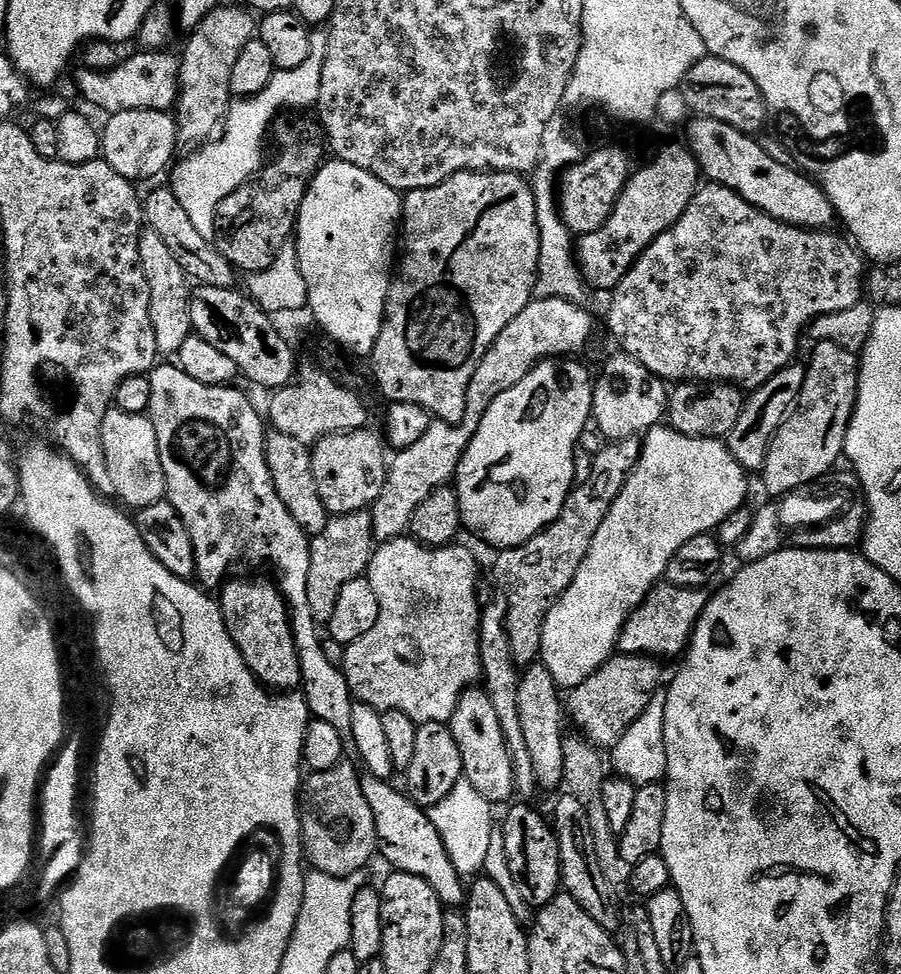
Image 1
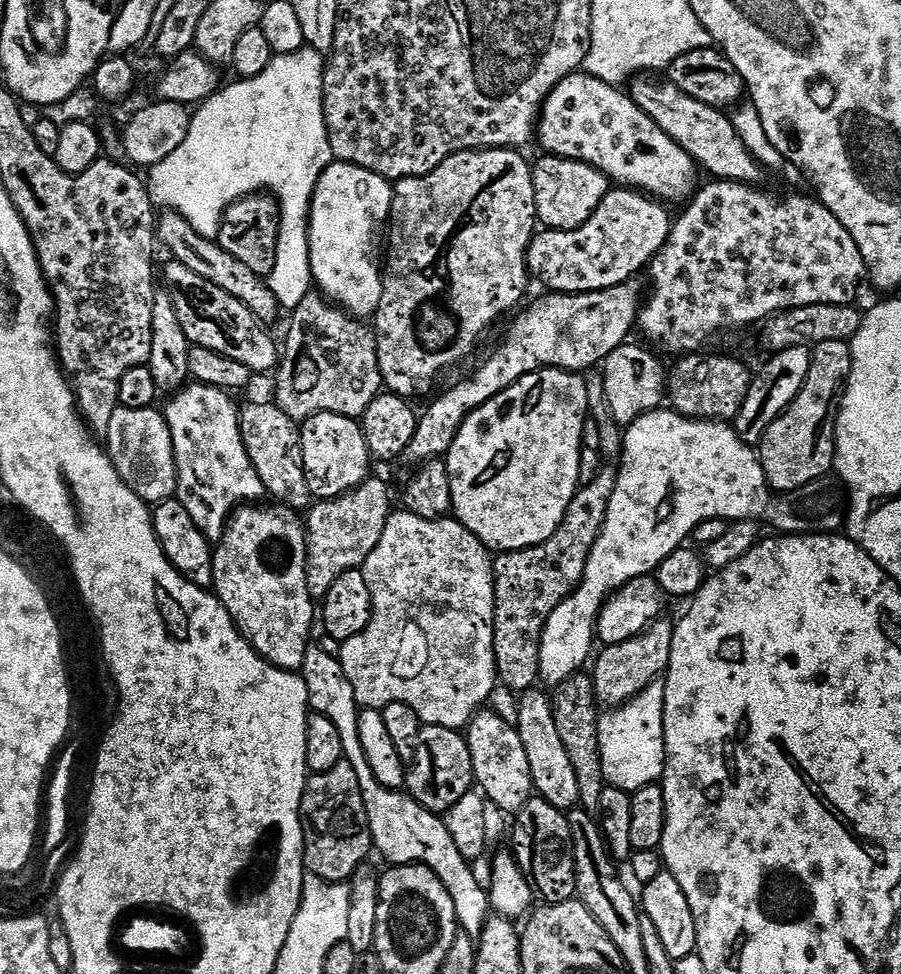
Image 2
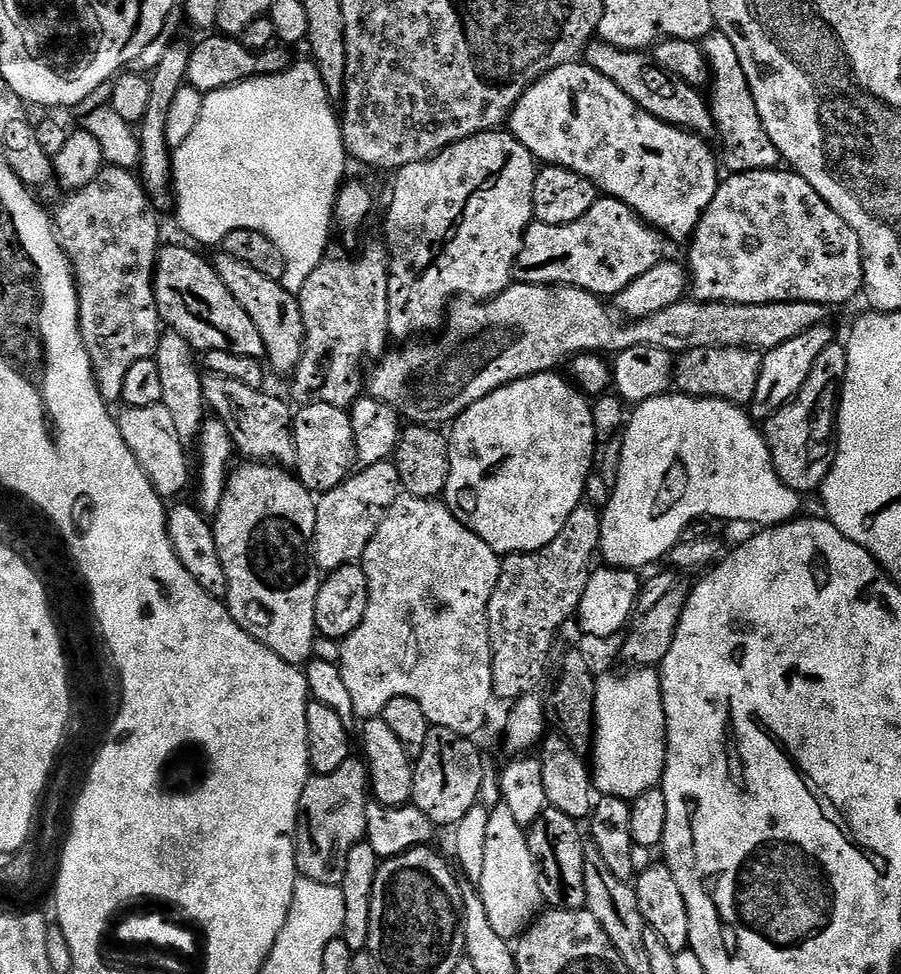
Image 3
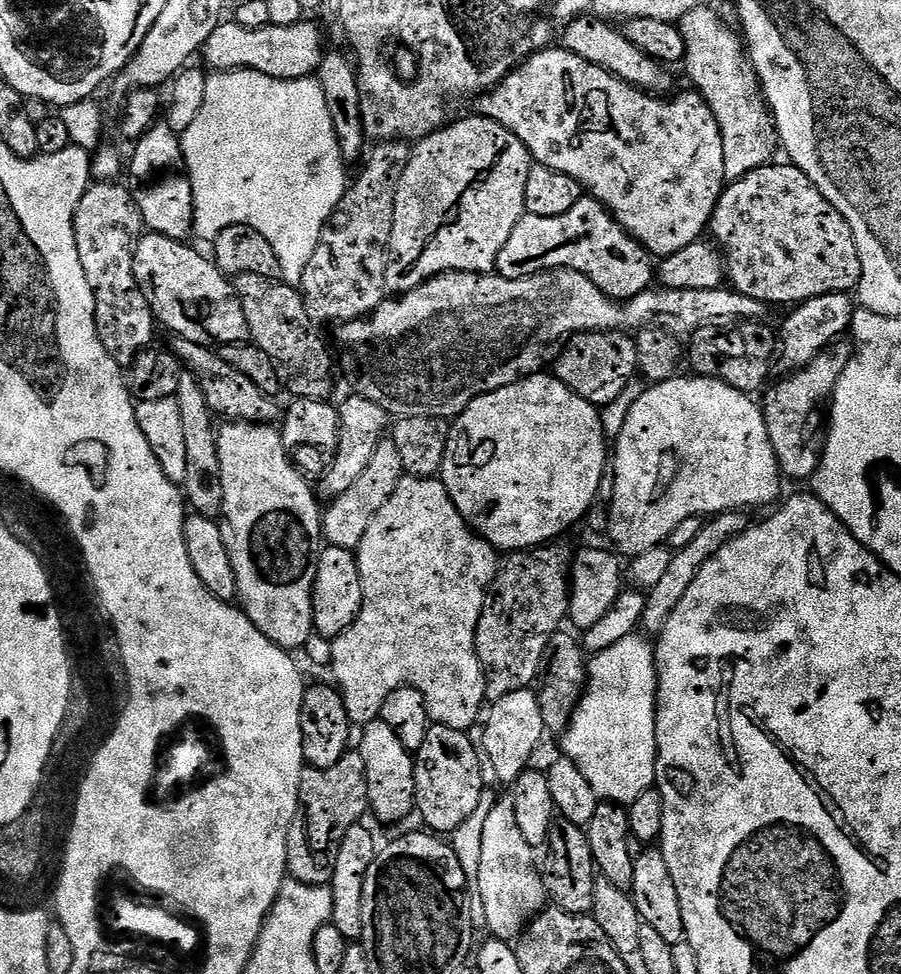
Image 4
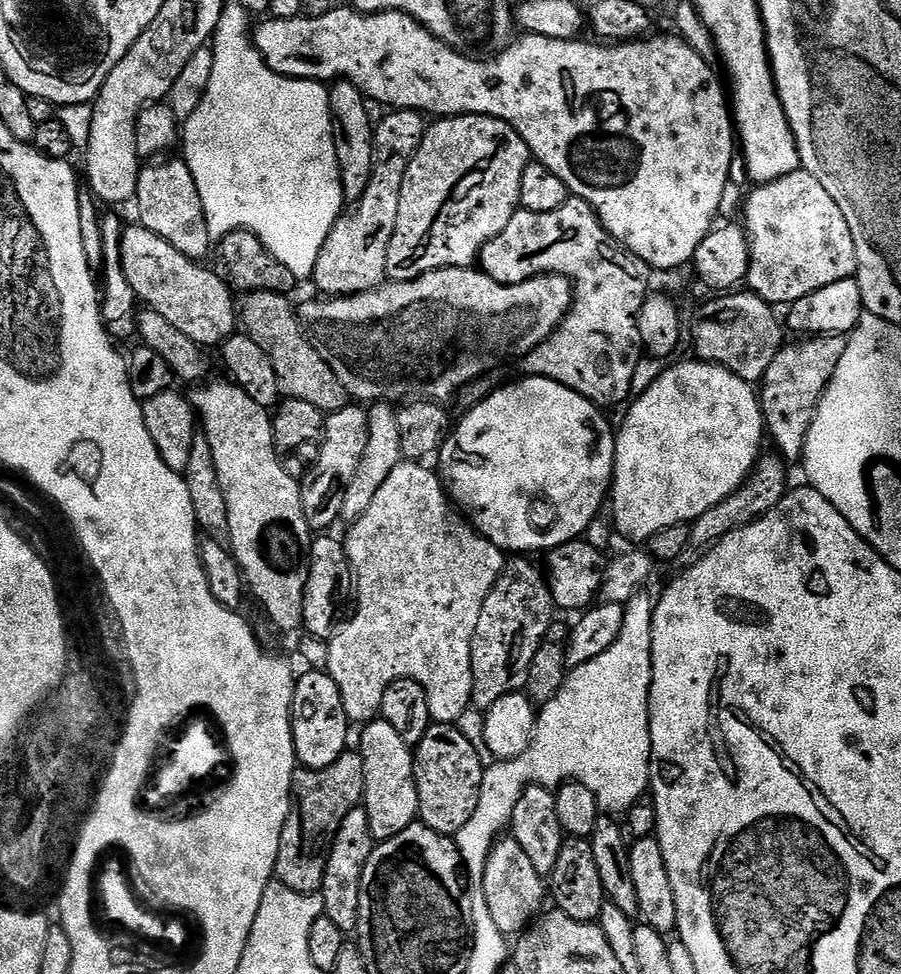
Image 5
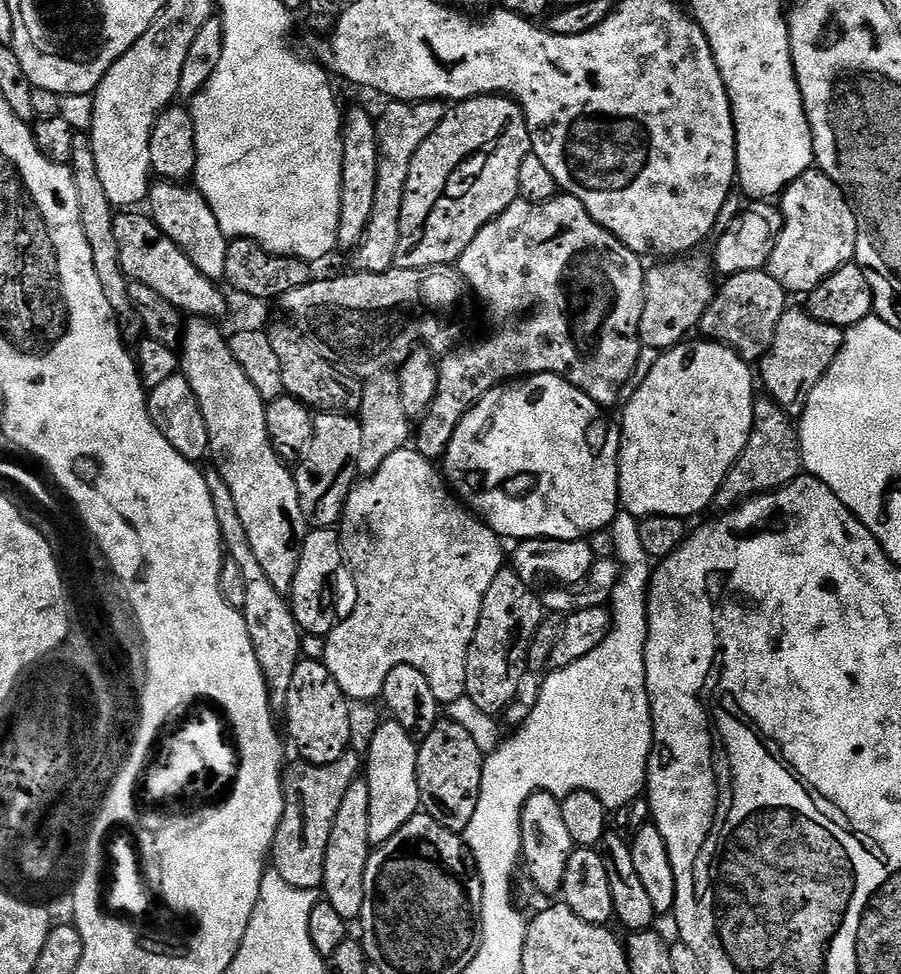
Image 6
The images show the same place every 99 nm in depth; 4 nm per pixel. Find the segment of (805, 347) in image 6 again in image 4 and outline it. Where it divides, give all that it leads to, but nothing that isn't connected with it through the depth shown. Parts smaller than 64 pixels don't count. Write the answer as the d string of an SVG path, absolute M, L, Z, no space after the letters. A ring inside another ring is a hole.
M841 338L824 348L806 367L780 378L784 380L778 381L776 385L773 383L763 393L762 407L766 430L770 434L770 446L774 446L778 466L787 479L789 476L792 480L811 481L820 468L820 457L824 455L824 440L821 436L826 424L826 412L820 409L820 403L823 400L824 403L831 401L832 393L850 362L854 348L846 341Z

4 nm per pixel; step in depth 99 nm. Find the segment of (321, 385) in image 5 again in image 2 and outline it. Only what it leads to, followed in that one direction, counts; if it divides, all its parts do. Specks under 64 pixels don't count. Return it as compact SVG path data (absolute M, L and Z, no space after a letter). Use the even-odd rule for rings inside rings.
M167 210L161 211L156 221L156 234L159 243L163 247L164 244L168 247L167 255L171 259L182 262L184 266L194 270L194 274L202 274L202 278L222 286L226 294L238 298L238 302L242 302L242 306L249 308L260 320L271 322L276 315L281 315L280 303L278 298L274 298L267 279L254 274L254 270L249 270L243 262L238 262L234 254L226 254L226 250L222 250L222 246L216 240L198 234L198 230L194 230L194 226L190 226L190 222L182 218L182 214Z

